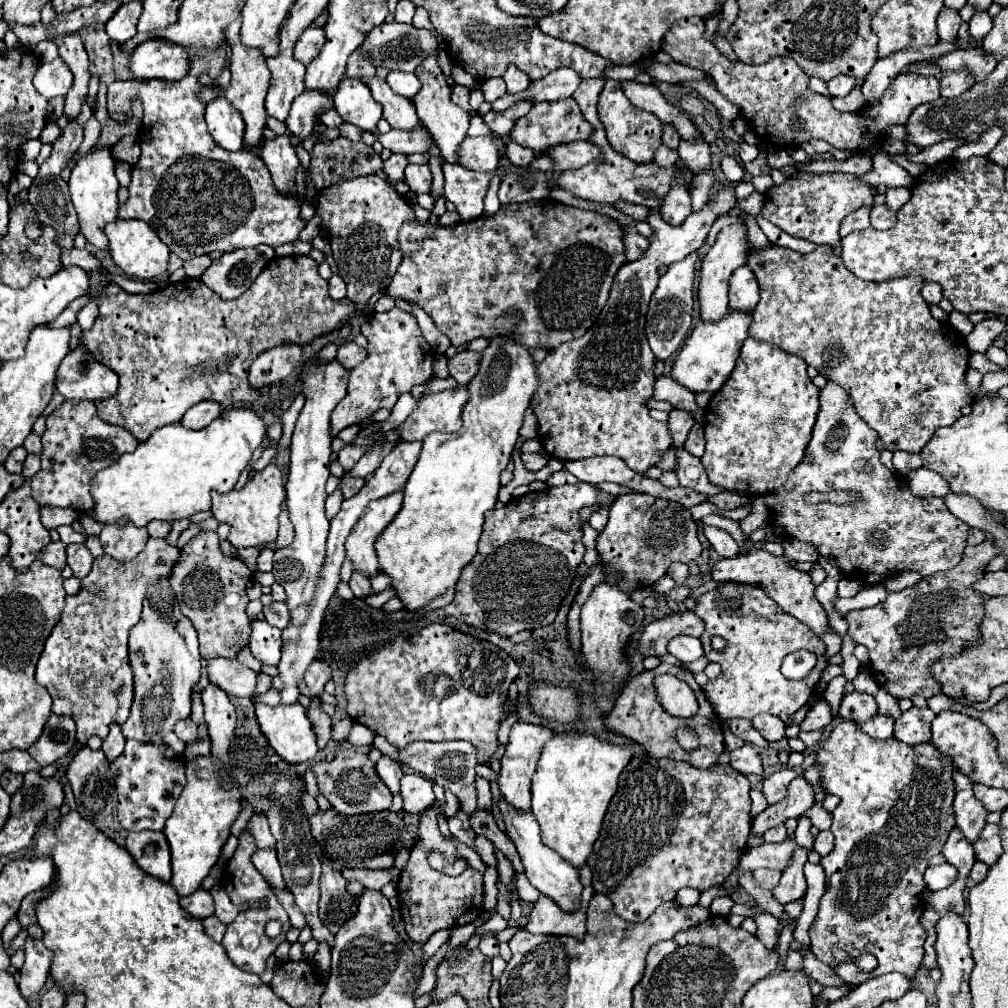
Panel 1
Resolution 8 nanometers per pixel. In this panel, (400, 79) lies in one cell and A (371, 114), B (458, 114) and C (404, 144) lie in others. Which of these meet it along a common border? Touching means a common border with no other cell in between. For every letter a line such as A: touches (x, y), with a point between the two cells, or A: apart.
A: apart
B: touches (420, 84)
C: apart

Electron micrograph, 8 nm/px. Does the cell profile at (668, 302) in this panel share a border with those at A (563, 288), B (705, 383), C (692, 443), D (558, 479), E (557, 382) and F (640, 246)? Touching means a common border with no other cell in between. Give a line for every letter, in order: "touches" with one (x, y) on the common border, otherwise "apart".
A: apart
B: touches (683, 342)
C: apart
D: apart
E: touches (645, 321)
F: apart

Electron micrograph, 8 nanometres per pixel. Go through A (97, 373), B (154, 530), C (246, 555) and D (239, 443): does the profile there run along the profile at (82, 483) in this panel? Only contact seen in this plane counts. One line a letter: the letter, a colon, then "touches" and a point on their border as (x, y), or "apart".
A: touches (80, 400)
B: apart
C: apart
D: touches (102, 470)

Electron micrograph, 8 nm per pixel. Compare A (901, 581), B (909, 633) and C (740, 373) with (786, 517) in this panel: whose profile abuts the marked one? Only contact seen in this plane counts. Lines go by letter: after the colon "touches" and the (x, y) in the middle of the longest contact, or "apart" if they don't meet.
A: touches (900, 572)
B: touches (948, 569)
C: touches (806, 445)

